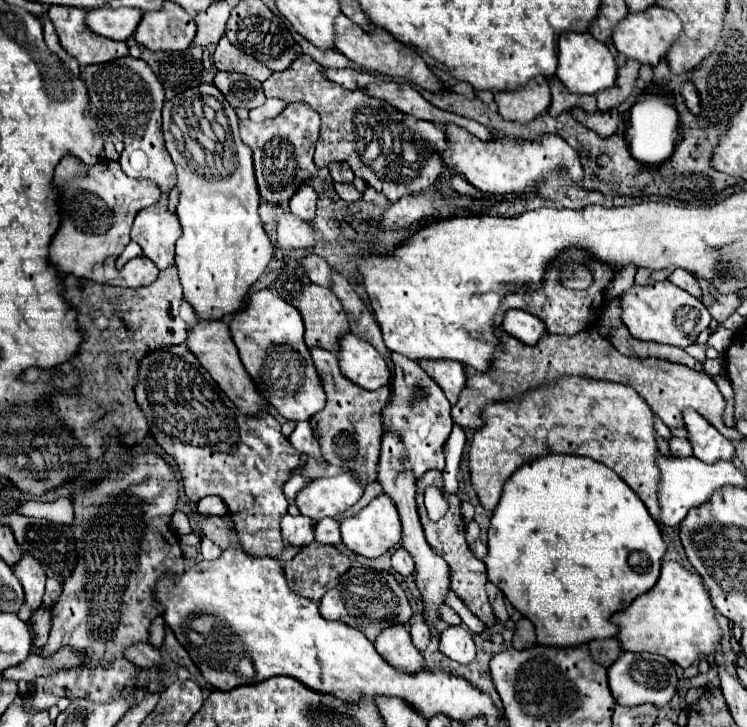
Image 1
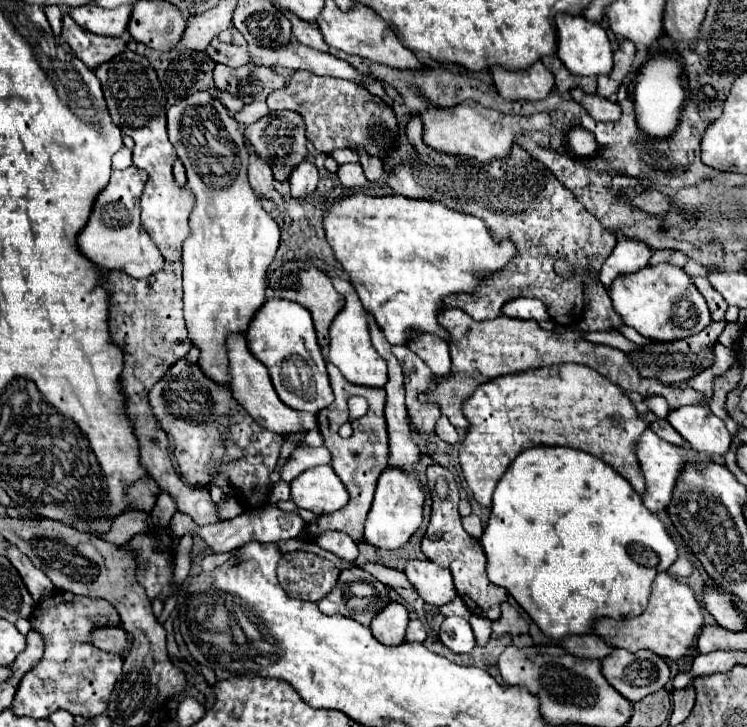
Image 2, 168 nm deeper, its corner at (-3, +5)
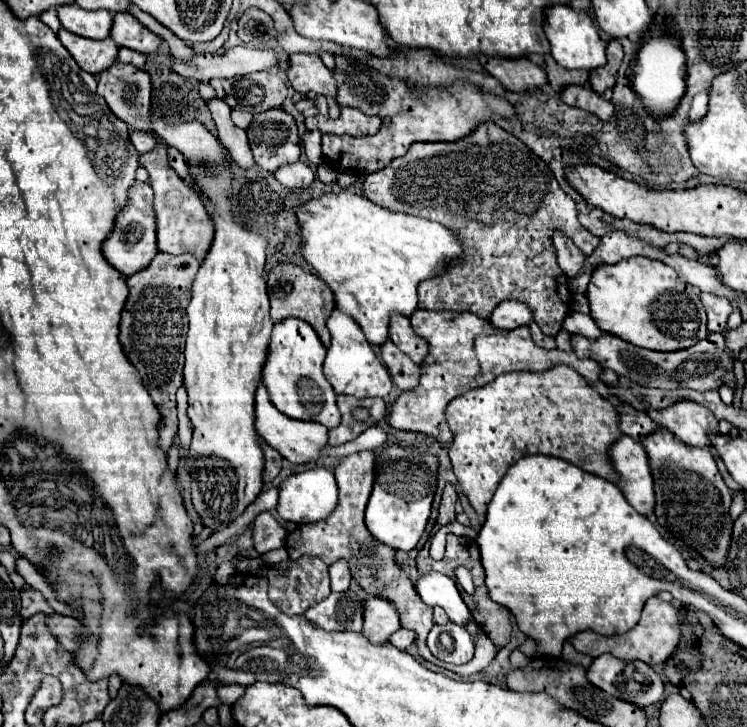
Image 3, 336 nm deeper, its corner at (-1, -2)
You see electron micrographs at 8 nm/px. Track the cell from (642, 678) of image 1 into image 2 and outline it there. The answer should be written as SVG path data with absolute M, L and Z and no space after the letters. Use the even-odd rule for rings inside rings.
M614 649L602 659L602 675L630 701L644 699L646 695L664 689L670 681L666 661L650 651L630 653L626 649Z

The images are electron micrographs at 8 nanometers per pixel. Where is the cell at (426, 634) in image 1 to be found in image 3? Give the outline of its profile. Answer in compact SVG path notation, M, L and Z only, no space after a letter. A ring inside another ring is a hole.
M400 628L398 632L394 632L388 640L392 646L396 646L398 650L406 650L412 642L414 642L414 634L412 630L406 630L406 628Z

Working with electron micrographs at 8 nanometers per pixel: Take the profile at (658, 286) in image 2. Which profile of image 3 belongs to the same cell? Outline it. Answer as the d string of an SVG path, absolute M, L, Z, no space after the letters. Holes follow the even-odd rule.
M638 256L614 266L600 266L592 272L586 296L590 302L590 316L604 332L640 348L662 352L682 350L708 334L706 312L698 298L698 290L682 282L674 268L660 260ZM654 308L662 312L654 314Z

